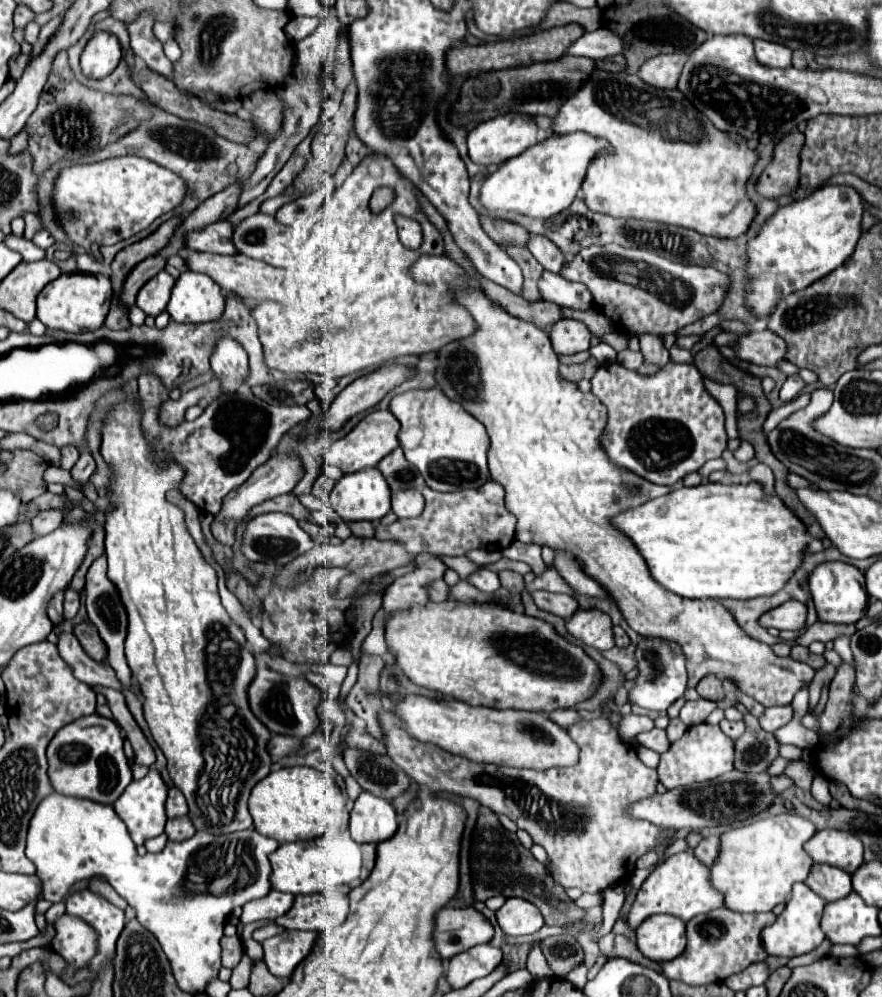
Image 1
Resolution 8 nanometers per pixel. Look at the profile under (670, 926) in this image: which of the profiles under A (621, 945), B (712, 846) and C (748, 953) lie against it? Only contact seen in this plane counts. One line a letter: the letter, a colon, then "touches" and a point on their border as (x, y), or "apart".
A: touches (644, 954)
B: apart
C: touches (684, 947)

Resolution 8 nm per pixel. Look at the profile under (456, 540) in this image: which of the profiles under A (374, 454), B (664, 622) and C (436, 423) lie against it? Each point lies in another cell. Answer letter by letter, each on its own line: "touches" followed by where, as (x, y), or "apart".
A: apart
B: touches (505, 506)
C: touches (456, 490)

